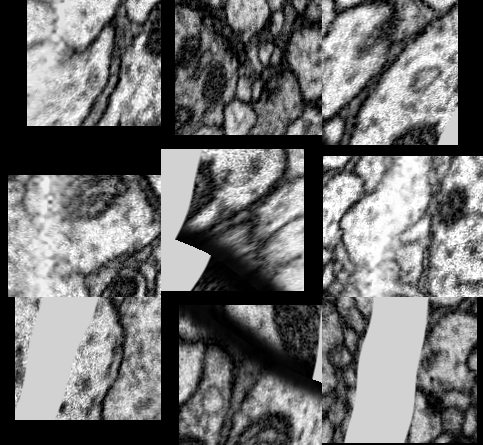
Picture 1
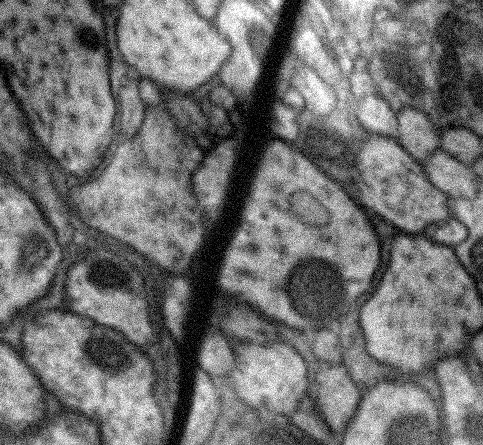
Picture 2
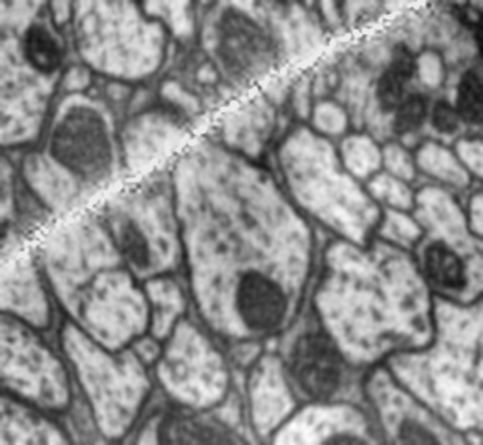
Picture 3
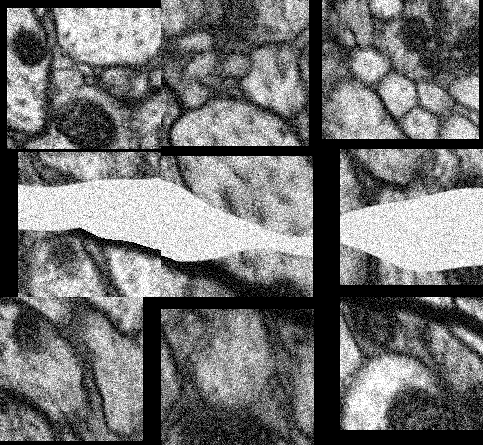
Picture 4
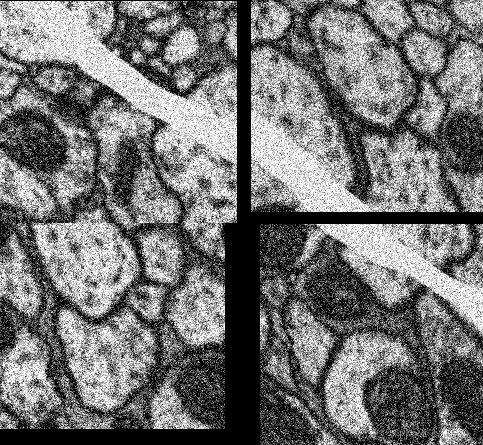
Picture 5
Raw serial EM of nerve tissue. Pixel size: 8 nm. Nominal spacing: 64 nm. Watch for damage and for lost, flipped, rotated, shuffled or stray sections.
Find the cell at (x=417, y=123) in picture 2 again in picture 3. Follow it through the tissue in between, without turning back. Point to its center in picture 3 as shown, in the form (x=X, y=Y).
(x=359, y=156)

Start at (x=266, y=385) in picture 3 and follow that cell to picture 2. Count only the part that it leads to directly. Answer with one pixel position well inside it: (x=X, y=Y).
(x=340, y=399)

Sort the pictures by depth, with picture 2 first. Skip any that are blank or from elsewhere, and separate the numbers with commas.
2, 1, 5, 4, 3

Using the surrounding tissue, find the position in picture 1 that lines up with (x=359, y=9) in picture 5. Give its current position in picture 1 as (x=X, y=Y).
(x=343, y=6)

